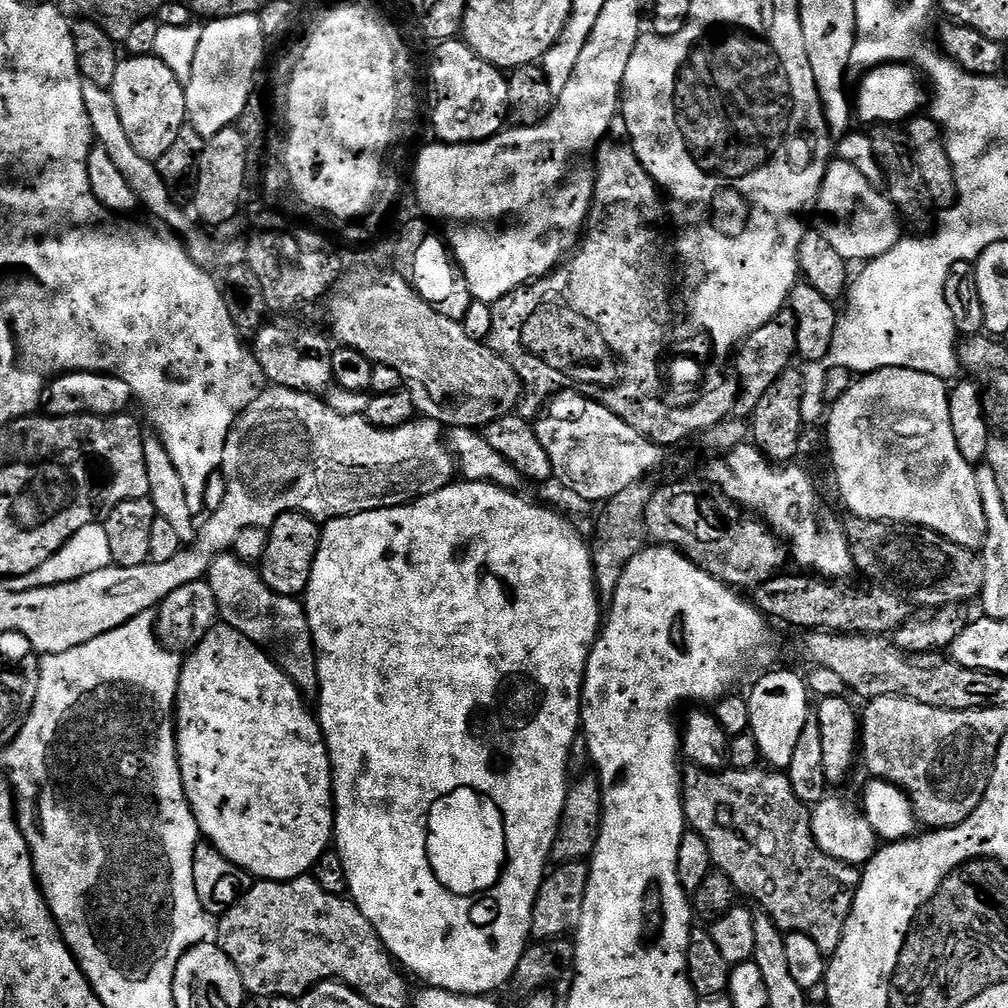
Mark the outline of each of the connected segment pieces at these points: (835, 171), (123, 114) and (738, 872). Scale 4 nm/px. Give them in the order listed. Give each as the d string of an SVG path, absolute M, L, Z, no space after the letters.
M839 158L828 165L815 211L820 212L818 228L824 233L826 242L830 242L830 246L834 246L834 250L838 250L838 254L849 262L867 262L878 258L894 250L902 238L902 221L896 205L857 168L850 166L850 162Z
M154 54L121 59L110 91L114 106L118 106L122 126L126 126L126 134L130 134L130 142L134 142L134 150L138 150L142 158L153 162L160 160L162 154L170 150L174 138L178 138L178 130L185 128L188 107L184 89L185 85L176 77L174 70Z
M760 766L729 767L719 772L707 772L703 768L689 767L682 776L684 819L691 831L706 838L713 865L734 882L737 893L753 896L782 933L797 932L806 934L806 938L814 938L814 946L818 946L825 957L831 958L842 942L860 885L861 869L826 854L816 845L809 805L801 802L783 771L763 772L762 769Z

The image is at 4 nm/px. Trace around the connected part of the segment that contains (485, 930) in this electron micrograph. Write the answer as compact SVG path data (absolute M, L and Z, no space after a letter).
M453 482L426 498L415 500L413 504L403 504L397 508L379 508L327 521L320 534L320 549L314 558L308 591L303 593L302 603L316 643L316 665L320 679L318 719L320 731L324 733L324 739L328 742L328 753L332 763L332 799L336 810L334 848L340 851L340 860L344 863L344 876L348 879L347 895L374 926L374 930L380 935L380 941L401 969L407 970L413 977L416 975L418 979L424 980L420 982L429 988L441 988L463 996L488 996L495 988L502 987L504 983L507 985L511 981L518 962L530 943L534 898L549 867L552 846L556 843L557 829L560 827L564 803L568 798L570 787L568 759L576 736L582 732L580 701L585 682L584 671L588 665L588 655L592 652L592 647L596 645L596 638L602 631L602 616L600 620L602 597L596 590L596 575L589 541L587 539L584 541L580 537L579 530L566 517L559 516L552 508L543 508L540 504L531 504L530 501L523 500L515 491L499 488L493 484Z

